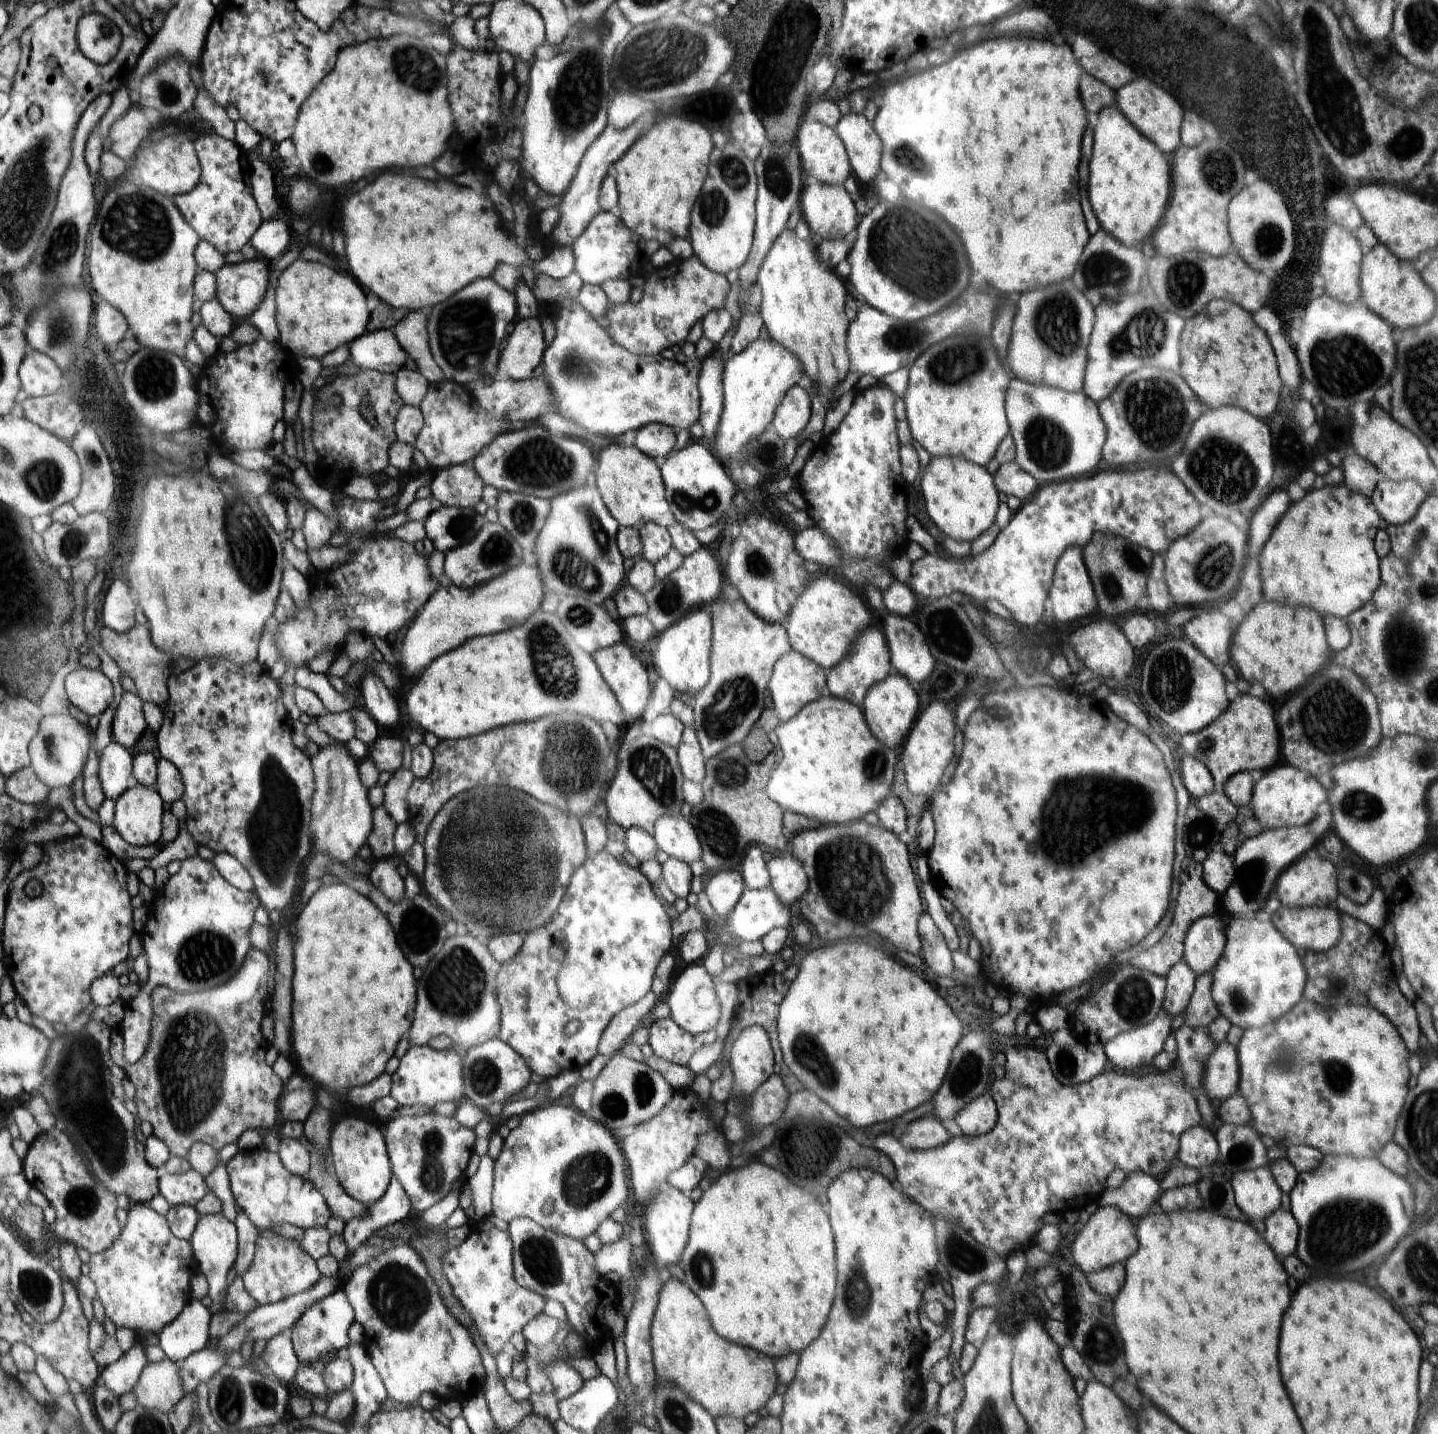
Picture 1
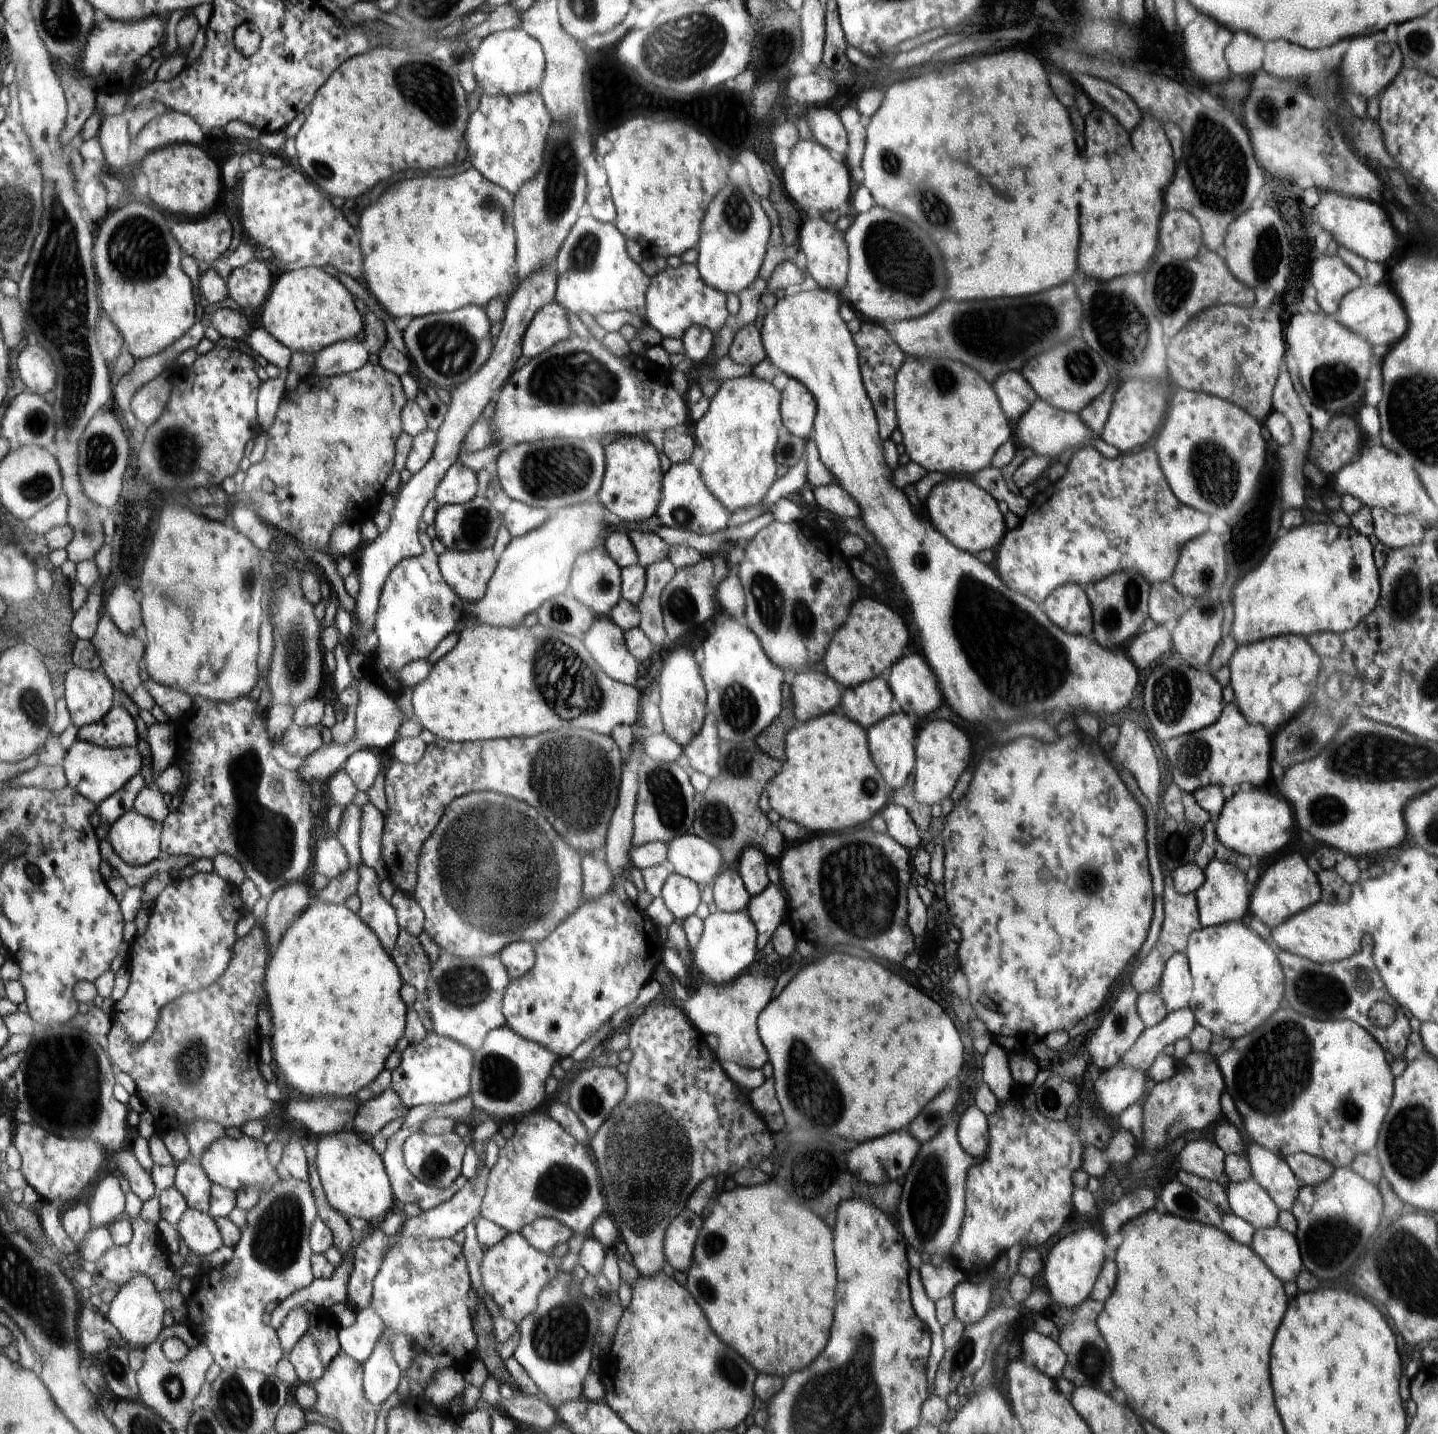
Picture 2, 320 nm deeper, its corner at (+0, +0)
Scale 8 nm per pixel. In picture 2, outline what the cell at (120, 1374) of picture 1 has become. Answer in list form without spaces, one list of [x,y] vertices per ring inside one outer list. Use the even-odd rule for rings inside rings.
[[[138,1273],[134,1275],[118,1292],[110,1303],[109,1319],[114,1324],[115,1333],[124,1338],[135,1348],[142,1350],[151,1342],[159,1339],[166,1328],[164,1318],[168,1314],[167,1304],[162,1300],[161,1290],[153,1276]]]

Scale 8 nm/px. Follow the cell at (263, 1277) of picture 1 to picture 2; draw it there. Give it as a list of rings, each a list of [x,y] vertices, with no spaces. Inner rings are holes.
[[[283,1173],[270,1188],[262,1190],[256,1206],[246,1212],[246,1226],[240,1229],[241,1237],[233,1248],[232,1259],[215,1268],[203,1268],[192,1277],[194,1294],[187,1300],[187,1318],[192,1332],[210,1349],[222,1370],[252,1369],[272,1375],[279,1360],[286,1356],[277,1332],[270,1325],[263,1324],[262,1315],[316,1279],[311,1269],[313,1252],[309,1232],[317,1216],[317,1200],[311,1184]]]

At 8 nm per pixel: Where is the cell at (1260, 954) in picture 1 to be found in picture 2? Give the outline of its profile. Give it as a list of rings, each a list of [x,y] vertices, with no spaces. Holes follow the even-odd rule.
[[[1241,921],[1192,932],[1185,953],[1193,980],[1190,1010],[1197,1024],[1214,1036],[1232,1041],[1243,1037],[1278,1010],[1285,990],[1278,955]]]

